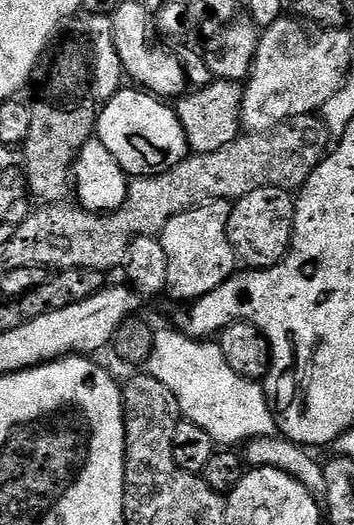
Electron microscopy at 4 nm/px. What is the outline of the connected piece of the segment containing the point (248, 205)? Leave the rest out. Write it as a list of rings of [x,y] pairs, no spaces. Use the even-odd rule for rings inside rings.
[[[286,187],[253,189],[245,197],[234,200],[227,232],[238,262],[251,269],[273,267],[287,256],[295,220],[295,199]]]

